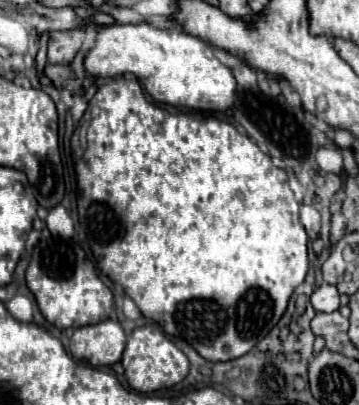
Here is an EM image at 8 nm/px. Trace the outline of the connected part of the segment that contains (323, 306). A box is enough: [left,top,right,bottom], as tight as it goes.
[310,283,340,313]

